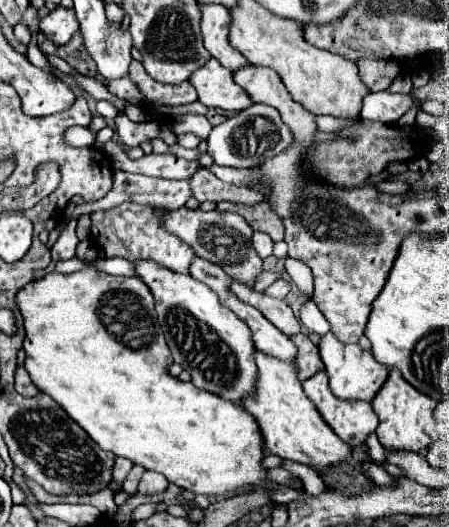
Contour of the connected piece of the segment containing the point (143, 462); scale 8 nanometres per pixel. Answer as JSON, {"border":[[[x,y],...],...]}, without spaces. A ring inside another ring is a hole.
{"border":[[[85,267],[81,271],[75,271],[75,273],[49,273],[43,279],[33,281],[27,287],[23,287],[17,293],[17,305],[19,305],[19,309],[23,313],[23,319],[25,319],[25,333],[27,333],[27,337],[25,337],[23,349],[27,353],[25,369],[31,375],[31,381],[37,385],[39,391],[51,395],[67,411],[67,415],[77,425],[81,425],[87,431],[87,435],[101,449],[111,451],[111,453],[121,455],[121,457],[127,457],[133,463],[145,467],[145,469],[153,469],[153,471],[161,473],[169,483],[175,483],[181,489],[193,491],[195,495],[203,495],[203,493],[207,493],[207,495],[225,495],[225,493],[233,493],[233,491],[241,491],[243,487],[249,487],[249,489],[267,489],[267,491],[271,491],[271,499],[275,503],[289,503],[289,501],[297,499],[297,491],[279,487],[277,483],[273,483],[271,479],[267,479],[267,469],[263,467],[265,443],[261,443],[261,429],[257,427],[257,421],[253,419],[253,415],[249,415],[249,411],[245,411],[243,407],[239,407],[235,403],[219,399],[217,395],[213,395],[209,391],[197,389],[191,381],[183,383],[183,381],[179,381],[179,379],[175,379],[175,377],[169,375],[169,365],[173,363],[173,359],[171,359],[169,347],[165,343],[161,325],[157,321],[157,313],[155,313],[155,305],[153,305],[153,295],[151,295],[149,287],[139,277],[115,277],[115,275],[103,273],[103,271],[95,269],[95,267],[93,269]]]}

